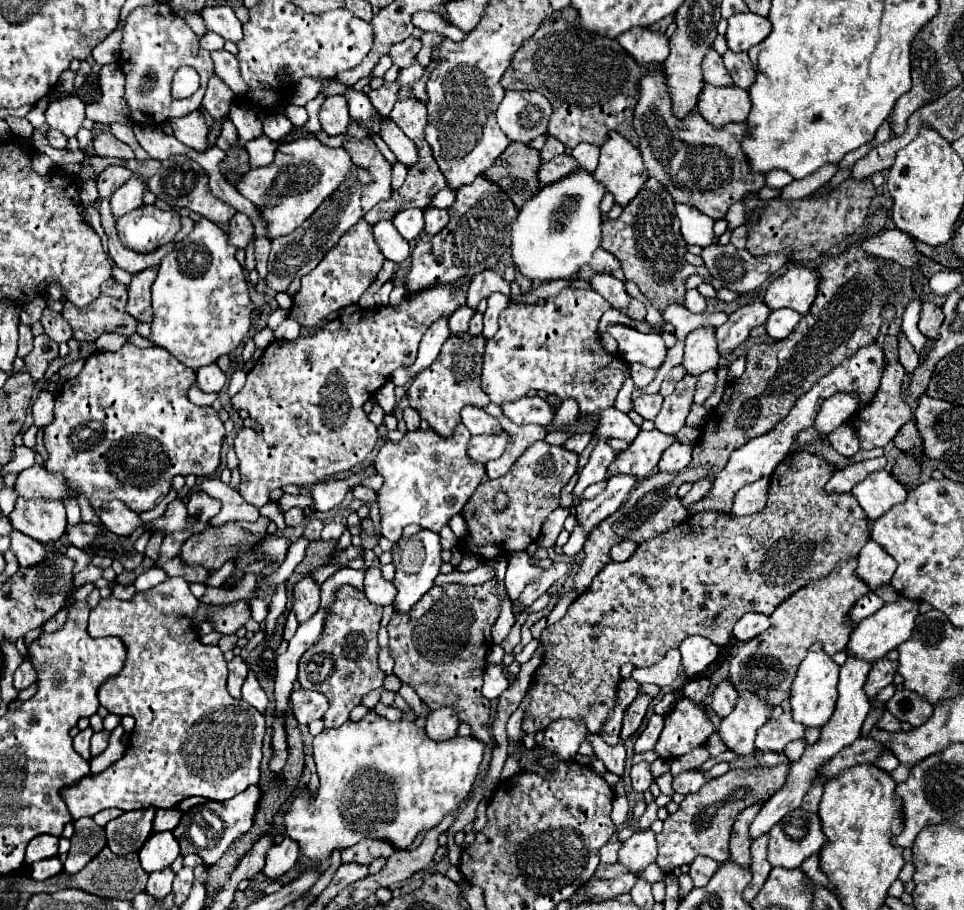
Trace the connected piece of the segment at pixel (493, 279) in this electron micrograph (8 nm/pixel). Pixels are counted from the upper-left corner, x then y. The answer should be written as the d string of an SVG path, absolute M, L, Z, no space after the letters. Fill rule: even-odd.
M486 269L486 271L478 273L478 275L474 275L472 285L468 289L468 305L476 307L480 299L488 297L494 291L510 295L510 283L500 273L492 271L492 269Z

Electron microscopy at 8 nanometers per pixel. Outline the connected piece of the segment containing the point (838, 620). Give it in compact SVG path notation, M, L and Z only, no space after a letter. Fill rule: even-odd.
M854 557L844 559L828 577L810 581L792 593L770 615L770 629L740 645L738 653L730 661L730 681L738 691L758 691L758 695L766 695L766 699L776 707L790 695L796 669L816 641L824 643L824 651L828 655L846 649L850 635L850 629L844 623L846 615L850 607L870 591L868 583L856 575L856 565Z

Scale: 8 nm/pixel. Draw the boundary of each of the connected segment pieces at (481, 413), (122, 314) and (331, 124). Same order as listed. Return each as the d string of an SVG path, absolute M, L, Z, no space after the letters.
M466 405L462 409L462 423L468 427L472 435L482 435L482 433L500 433L502 427L496 417L488 415L484 409L476 405Z
M108 279L106 283L102 283L100 297L92 305L88 305L84 309L78 309L74 303L66 301L64 309L62 309L62 315L72 327L72 337L76 341L96 341L102 333L112 333L116 329L118 329L120 335L126 335L126 337L132 335L136 331L138 321L132 315L126 313L126 309L124 309L126 307L126 297L128 297L126 287L122 283L118 283L118 281L114 281L114 279Z
M342 95L328 97L320 111L322 131L326 131L328 135L342 135L348 123L350 123L350 113L348 113L346 99Z

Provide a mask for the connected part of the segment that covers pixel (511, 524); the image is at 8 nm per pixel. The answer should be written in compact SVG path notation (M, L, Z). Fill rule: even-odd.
M536 441L530 445L526 453L522 453L514 463L510 475L480 483L476 493L462 509L462 517L468 525L466 543L460 543L462 553L474 553L482 559L490 559L494 555L506 555L506 551L522 551L534 543L540 537L540 529L546 517L560 505L560 491L570 481L576 467L578 453L574 451L548 445L546 441ZM500 491L508 497L508 505L498 511L494 499Z

